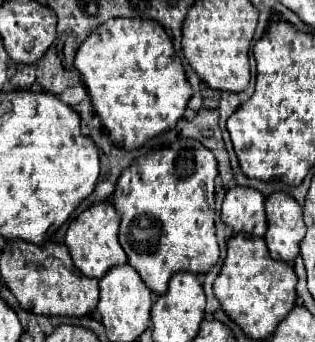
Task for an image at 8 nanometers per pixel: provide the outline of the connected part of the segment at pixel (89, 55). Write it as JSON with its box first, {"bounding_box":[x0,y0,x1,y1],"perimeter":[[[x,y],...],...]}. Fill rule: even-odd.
{"bounding_box":[75,18,193,150],"perimeter":[[[113,18],[97,26],[79,46],[75,66],[113,144],[125,150],[141,148],[147,140],[173,130],[193,96],[181,58],[155,20]]]}

